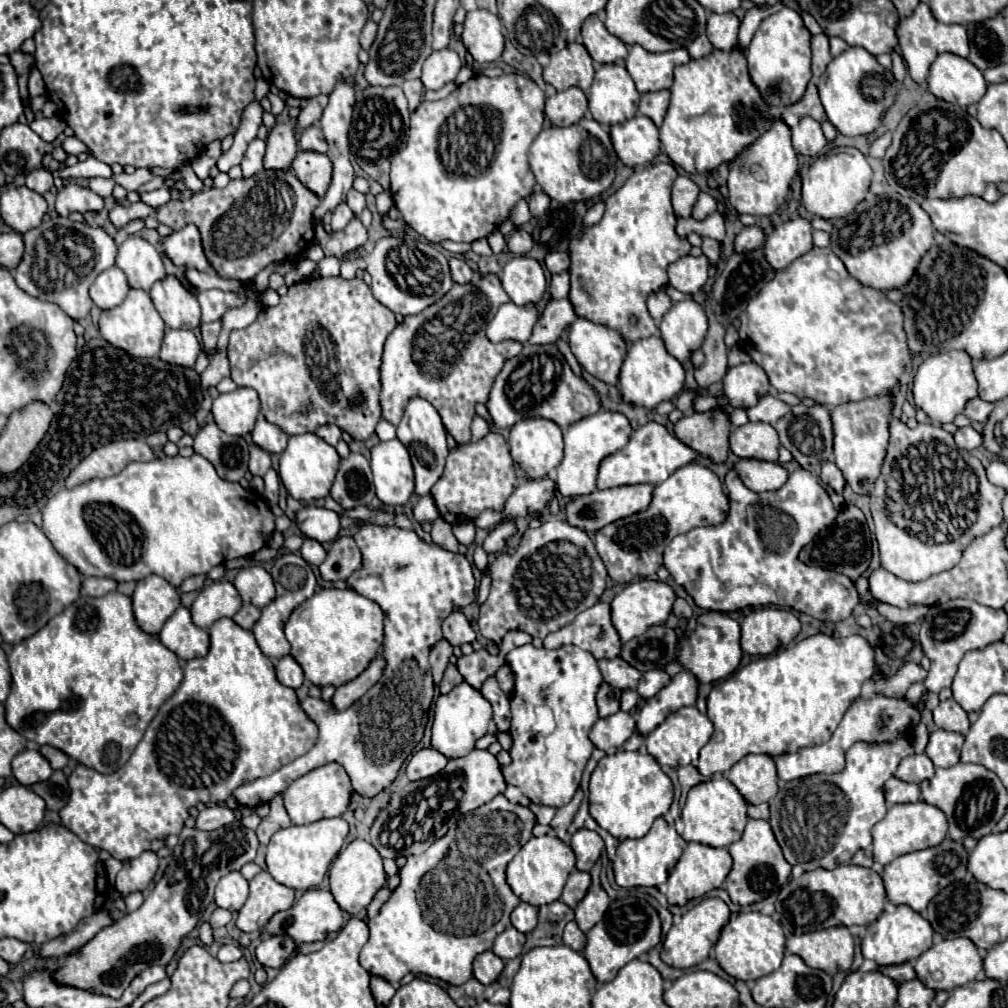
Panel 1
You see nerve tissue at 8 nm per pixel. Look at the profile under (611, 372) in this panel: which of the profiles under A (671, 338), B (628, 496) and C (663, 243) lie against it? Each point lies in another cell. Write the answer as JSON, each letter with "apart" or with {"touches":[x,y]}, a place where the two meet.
{"A":"apart","B":"apart","C":{"touches":[607,327]}}

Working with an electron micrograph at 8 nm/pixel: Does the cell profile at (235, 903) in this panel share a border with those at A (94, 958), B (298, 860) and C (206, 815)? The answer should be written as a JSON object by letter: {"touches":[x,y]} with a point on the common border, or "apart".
{"A":{"touches":[220,879]},"B":"apart","C":"apart"}

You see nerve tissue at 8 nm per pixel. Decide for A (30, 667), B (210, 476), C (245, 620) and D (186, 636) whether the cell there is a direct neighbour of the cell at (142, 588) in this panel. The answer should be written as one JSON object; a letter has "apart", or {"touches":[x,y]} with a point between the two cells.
{"A":{"touches":[136,621]},"B":{"touches":[161,577]},"C":"apart","D":{"touches":[167,619]}}

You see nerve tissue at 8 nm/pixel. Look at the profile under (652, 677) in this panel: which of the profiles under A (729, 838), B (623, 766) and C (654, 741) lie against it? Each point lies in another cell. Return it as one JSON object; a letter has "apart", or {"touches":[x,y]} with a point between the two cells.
{"A":"apart","B":"apart","C":"apart"}

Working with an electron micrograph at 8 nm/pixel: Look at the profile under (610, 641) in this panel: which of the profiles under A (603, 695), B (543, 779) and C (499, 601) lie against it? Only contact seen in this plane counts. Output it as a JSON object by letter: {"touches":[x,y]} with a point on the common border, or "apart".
{"A":"apart","B":{"touches":[573,645]},"C":{"touches":[573,619]}}

